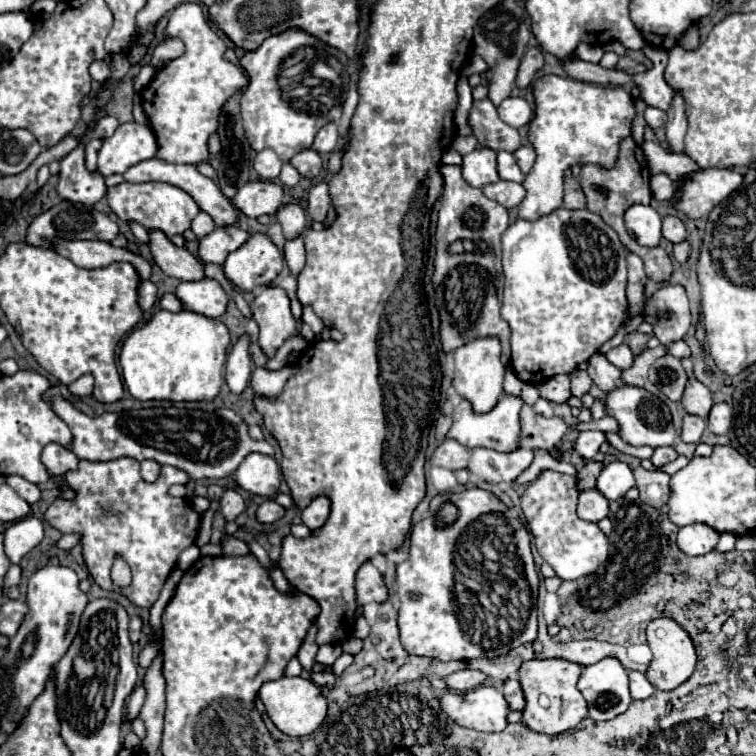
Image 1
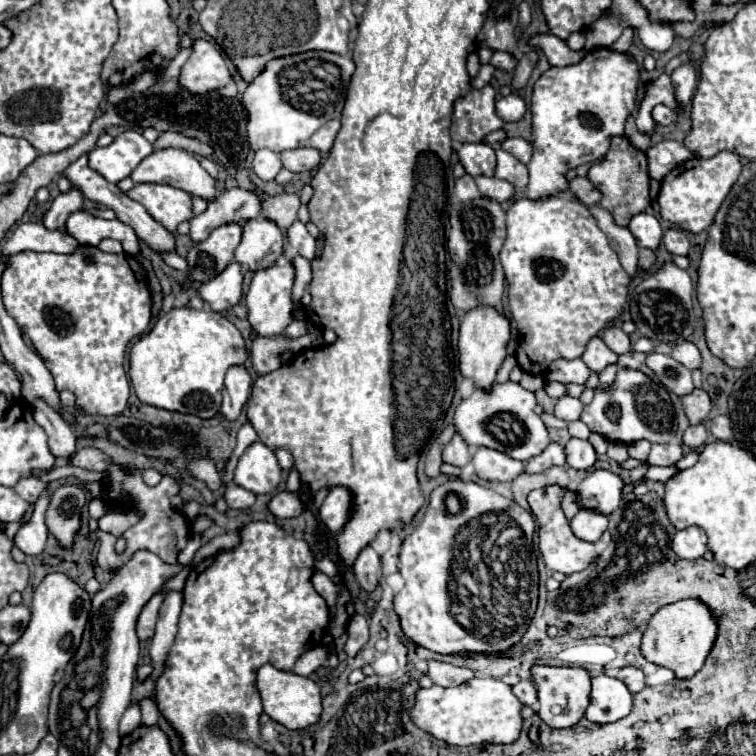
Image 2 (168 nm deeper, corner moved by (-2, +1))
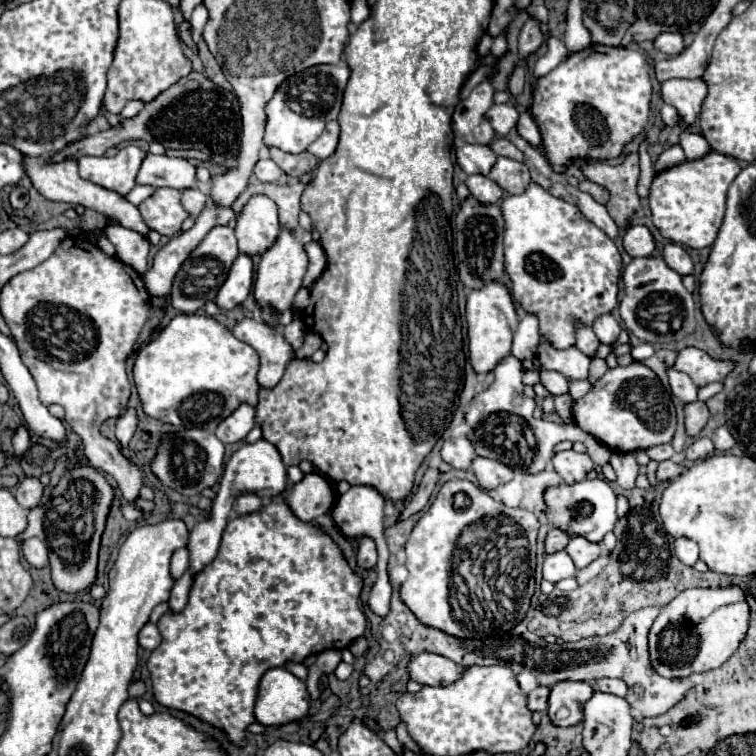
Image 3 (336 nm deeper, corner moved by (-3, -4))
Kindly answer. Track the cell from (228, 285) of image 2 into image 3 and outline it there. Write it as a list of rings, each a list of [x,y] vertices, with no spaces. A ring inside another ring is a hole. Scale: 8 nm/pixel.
[[[238,255],[238,259],[234,261],[230,273],[228,273],[228,279],[224,281],[224,285],[218,289],[218,295],[216,295],[216,305],[224,311],[228,309],[234,309],[238,307],[248,295],[250,295],[250,289],[252,289],[252,259],[248,255]]]

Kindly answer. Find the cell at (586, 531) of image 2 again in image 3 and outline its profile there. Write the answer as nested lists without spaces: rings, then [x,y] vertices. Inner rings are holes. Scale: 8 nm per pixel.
[[[574,535],[570,539],[570,543],[566,545],[566,551],[574,559],[578,569],[582,569],[582,567],[586,567],[590,561],[594,561],[600,555],[600,543],[594,545],[594,541],[586,541],[586,537]]]

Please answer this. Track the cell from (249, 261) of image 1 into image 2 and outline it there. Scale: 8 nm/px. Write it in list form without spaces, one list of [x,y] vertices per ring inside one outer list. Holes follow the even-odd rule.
[[[251,218],[243,226],[243,238],[235,250],[235,260],[251,270],[269,268],[283,254],[283,234],[269,218]]]

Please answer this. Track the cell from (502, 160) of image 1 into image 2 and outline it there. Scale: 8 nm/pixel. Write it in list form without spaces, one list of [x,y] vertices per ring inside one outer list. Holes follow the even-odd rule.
[[[497,150],[497,168],[495,168],[495,176],[501,180],[507,180],[509,184],[513,184],[515,188],[525,188],[529,182],[527,176],[527,166],[521,164],[515,156],[511,156],[505,150]]]

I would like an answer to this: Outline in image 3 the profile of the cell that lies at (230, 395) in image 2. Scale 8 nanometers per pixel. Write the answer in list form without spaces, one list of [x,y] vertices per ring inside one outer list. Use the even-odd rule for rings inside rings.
[[[238,405],[238,409],[216,427],[216,437],[224,443],[242,441],[254,425],[256,425],[254,407],[252,405]]]

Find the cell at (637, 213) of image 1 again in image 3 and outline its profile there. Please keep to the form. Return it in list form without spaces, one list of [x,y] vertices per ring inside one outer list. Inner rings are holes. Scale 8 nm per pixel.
[[[632,225],[624,233],[624,249],[630,257],[650,257],[654,253],[654,237],[648,227]]]

